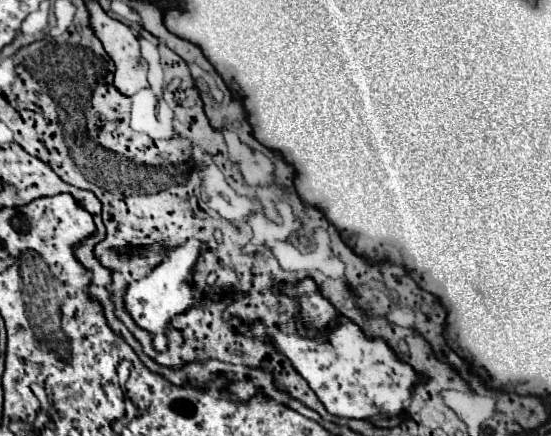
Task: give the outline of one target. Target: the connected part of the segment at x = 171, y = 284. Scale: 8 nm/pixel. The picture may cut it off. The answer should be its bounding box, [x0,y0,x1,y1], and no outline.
[126,241,202,351]

